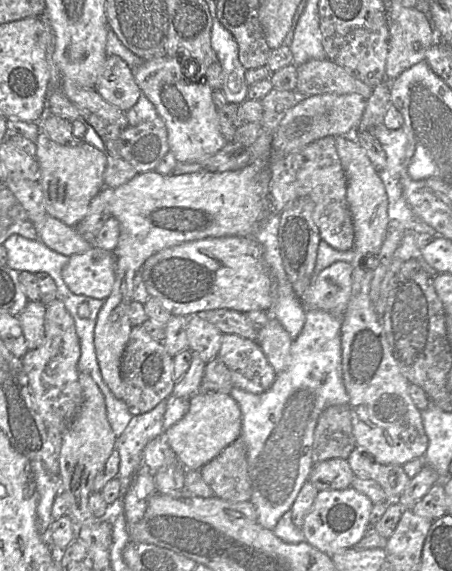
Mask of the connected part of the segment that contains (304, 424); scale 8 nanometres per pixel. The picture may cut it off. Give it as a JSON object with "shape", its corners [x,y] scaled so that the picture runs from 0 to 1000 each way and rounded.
{"shape":[[[677,543],[675,567],[670,571],[670,576],[666,578],[657,592],[646,597],[642,608],[642,637],[628,650],[611,657],[608,667],[604,669],[602,676],[591,685],[573,690],[553,688],[524,678],[513,678],[507,687],[515,699],[527,706],[535,727],[531,767],[538,771],[544,781],[549,827],[558,855],[558,863],[551,877],[566,891],[569,911],[573,918],[588,926],[602,928],[611,921],[615,911],[624,905],[624,902],[633,895],[644,891],[644,886],[650,881],[666,853],[684,839],[686,825],[695,813],[688,802],[695,751],[706,727],[719,715],[728,711],[770,709],[772,694],[765,687],[757,660],[754,571],[757,557],[752,555],[746,555],[715,543]]]}

